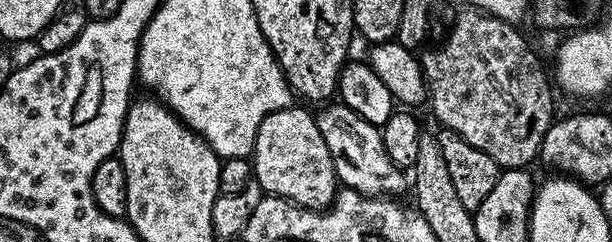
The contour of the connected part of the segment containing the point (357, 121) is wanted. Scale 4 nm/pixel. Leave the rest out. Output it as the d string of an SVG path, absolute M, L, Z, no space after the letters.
M329 104L319 114L319 133L325 138L330 152L335 155L335 173L342 187L357 190L370 196L397 196L407 186L407 174L395 165L383 148L381 131L367 120L363 120L344 104Z

